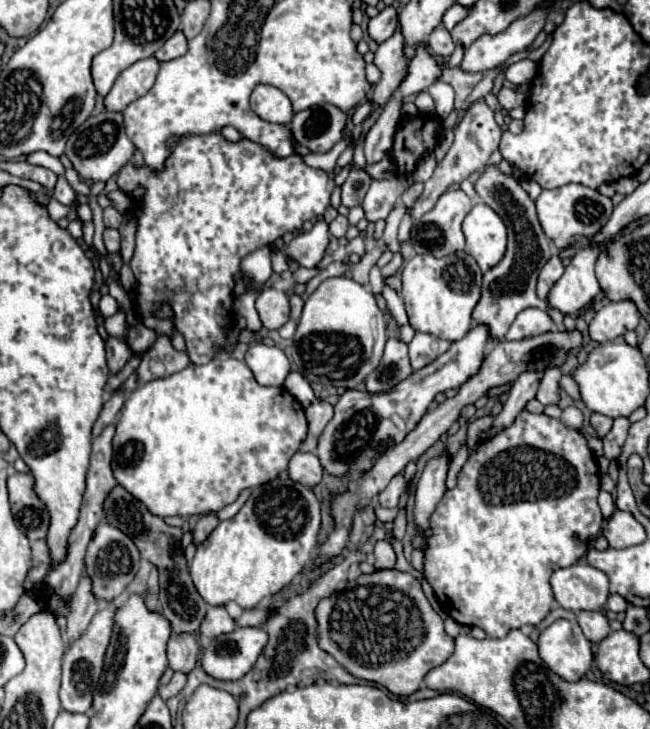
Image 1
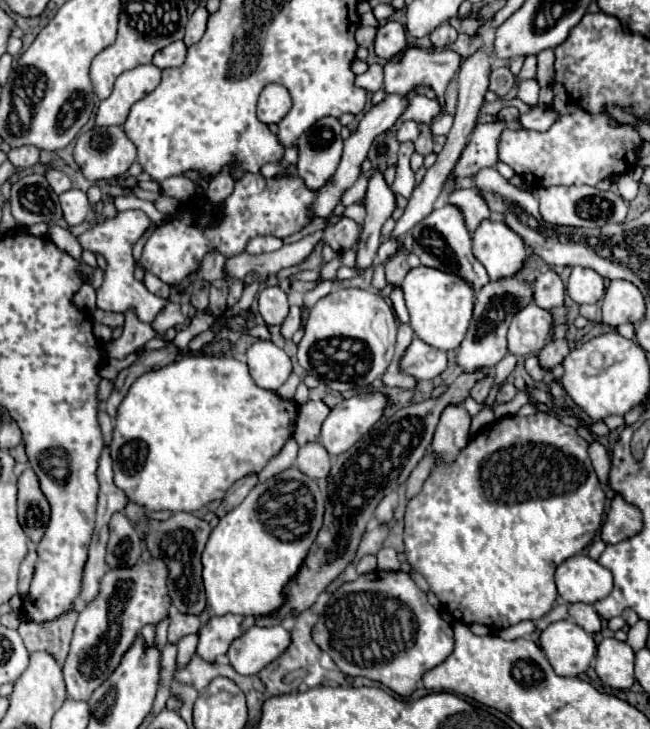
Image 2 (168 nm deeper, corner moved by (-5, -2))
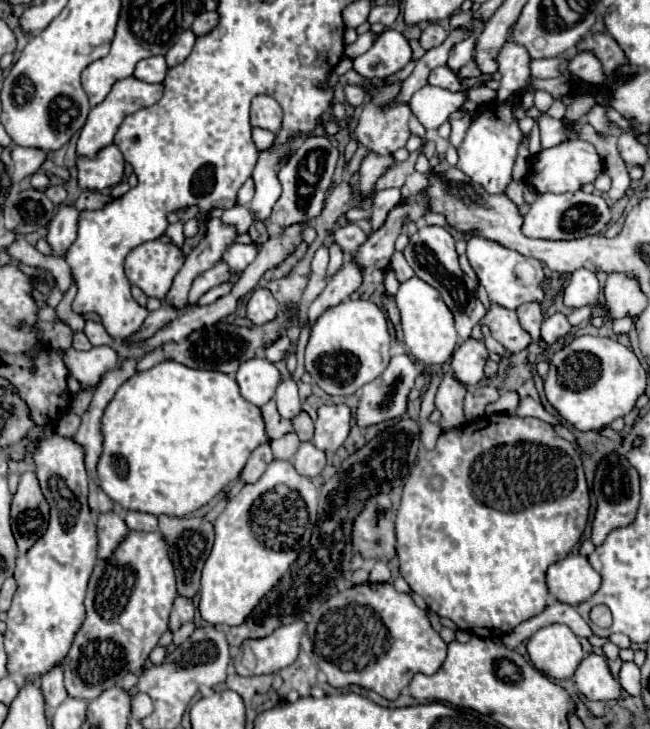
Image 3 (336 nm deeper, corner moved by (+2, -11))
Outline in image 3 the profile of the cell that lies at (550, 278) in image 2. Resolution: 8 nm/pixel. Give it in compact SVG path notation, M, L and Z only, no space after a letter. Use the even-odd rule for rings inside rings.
M538 302L522 304L520 308L516 308L516 314L518 314L520 326L532 336L532 341L528 347L528 359L530 359L531 355L543 355L548 359L547 352L539 345L540 324L542 324L542 320L544 320L544 314L542 314L542 310L540 310L540 304L538 304Z

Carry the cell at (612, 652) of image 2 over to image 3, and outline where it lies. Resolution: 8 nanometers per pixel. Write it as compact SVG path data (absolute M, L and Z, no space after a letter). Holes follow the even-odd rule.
M588 654L574 672L574 684L578 694L588 700L616 700L620 696L620 684L612 676L608 660L602 654Z

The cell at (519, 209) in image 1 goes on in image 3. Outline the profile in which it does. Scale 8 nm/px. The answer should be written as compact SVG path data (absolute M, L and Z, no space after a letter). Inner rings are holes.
M466 340L460 344L460 348L456 348L450 368L460 382L464 382L466 386L474 386L484 376L486 358L488 358L488 350L482 342Z

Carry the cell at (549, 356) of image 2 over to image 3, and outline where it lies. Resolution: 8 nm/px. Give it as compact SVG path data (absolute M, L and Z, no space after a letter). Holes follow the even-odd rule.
M556 312L542 322L542 340L548 342L548 344L554 344L558 338L568 334L570 328L572 326L570 326L568 318L562 312Z

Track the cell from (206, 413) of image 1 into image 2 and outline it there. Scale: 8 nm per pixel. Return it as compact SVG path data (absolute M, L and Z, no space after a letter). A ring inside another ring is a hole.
M187 357L179 363L171 363L163 369L157 371L149 371L145 375L141 375L129 389L129 393L125 395L125 399L119 405L117 411L117 419L115 419L115 431L113 431L113 441L109 445L111 449L111 459L113 459L113 473L115 473L115 485L125 491L127 499L149 509L149 511L171 511L171 513L193 513L213 501L221 501L223 495L227 493L227 489L231 489L239 479L243 479L243 475L259 475L263 471L263 467L269 463L269 459L273 459L283 445L293 437L295 431L295 423L297 423L297 415L299 415L299 405L291 399L283 399L279 397L275 391L267 391L261 389L249 373L247 363L237 361L235 357Z

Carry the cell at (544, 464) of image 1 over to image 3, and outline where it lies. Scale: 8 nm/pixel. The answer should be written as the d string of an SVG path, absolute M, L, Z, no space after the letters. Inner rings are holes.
M492 414L482 416L480 420L474 420L470 424L464 424L462 428L456 428L452 432L442 432L434 450L426 450L420 460L414 464L404 490L402 500L398 508L396 518L396 536L398 536L398 560L400 560L400 574L410 584L410 588L420 594L430 610L436 614L450 618L460 630L466 630L480 638L496 638L512 632L520 622L540 614L548 604L548 588L546 588L546 568L570 554L570 550L580 540L590 510L590 492L586 486L580 454L576 452L572 442L566 442L564 438L556 436L550 424L538 420L538 418L520 418L514 414Z

